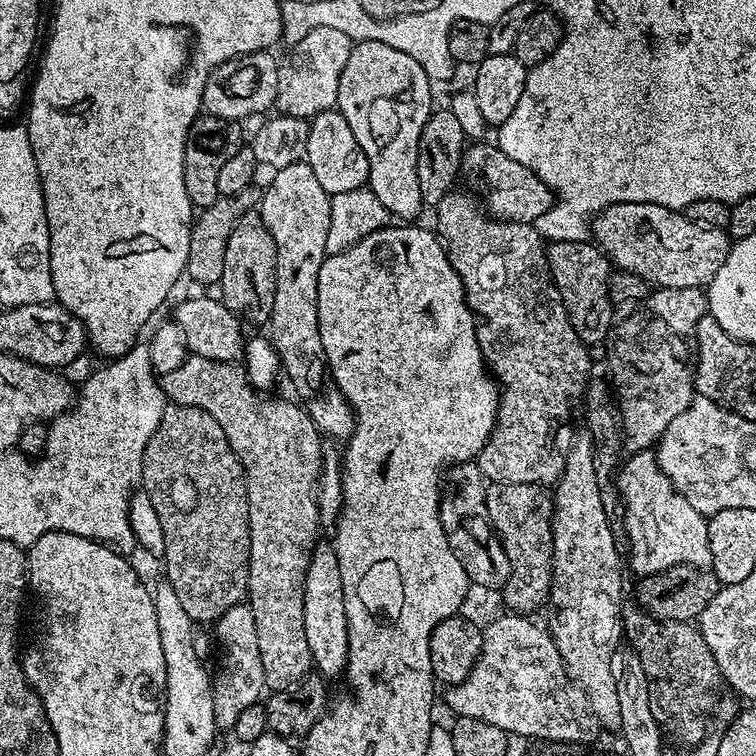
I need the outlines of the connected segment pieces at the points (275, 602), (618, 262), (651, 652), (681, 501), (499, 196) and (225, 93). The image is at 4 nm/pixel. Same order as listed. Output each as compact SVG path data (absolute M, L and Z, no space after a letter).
M189 354L178 366L178 370L170 370L170 374L162 377L165 397L172 404L182 406L194 406L198 410L206 410L222 426L226 434L226 442L230 442L230 450L240 460L244 468L244 477L248 479L248 505L250 506L250 562L248 563L248 594L246 602L250 610L254 610L254 626L258 626L258 650L262 650L262 670L264 671L265 689L272 692L287 692L290 688L295 688L297 684L304 681L305 676L313 671L314 665L310 646L306 643L306 626L302 619L302 598L304 597L304 587L306 586L306 566L310 566L312 551L316 548L318 537L316 531L320 528L320 504L316 501L316 487L320 484L320 463L324 460L324 448L320 445L321 429L310 418L310 414L295 399L275 400L272 394L265 394L257 391L257 388L248 380L248 376L239 363L214 362L210 358L193 356Z
M622 202L611 204L596 213L590 221L590 236L597 248L608 257L619 271L638 274L656 288L702 288L718 274L718 266L728 260L730 237L723 228L694 226L683 211L654 202Z
M635 602L621 607L620 618L623 635L642 662L650 690L650 706L660 723L660 731L669 741L680 740L684 746L699 744L706 736L704 723L720 700L720 687L723 689L726 684L710 646L706 646L706 638L695 623L655 620Z
M655 451L633 452L627 459L624 469L620 472L620 492L624 495L624 532L628 535L627 567L629 569L632 567L637 577L658 574L662 570L671 568L711 569L710 534L705 516L694 510L694 506L690 506L690 502L686 502L686 498L682 498L682 494L676 491L670 478L662 474L656 461Z
M472 142L465 147L464 157L460 163L460 176L463 177L463 179L468 179L469 182L472 183L470 188L473 193L479 194L481 197L488 196L488 204L486 200L487 215L497 220L521 220L523 224L532 224L533 222L539 221L542 217L544 217L545 214L551 210L554 203L554 193L552 189L546 186L546 182L542 182L542 178L538 178L538 174L534 174L534 170L530 170L526 166L522 166L522 162L514 162L514 158L509 158L508 155L502 154L502 150L497 148L495 143L492 142Z
M271 51L247 52L226 64L219 64L206 78L200 103L209 116L256 116L275 105L280 64Z

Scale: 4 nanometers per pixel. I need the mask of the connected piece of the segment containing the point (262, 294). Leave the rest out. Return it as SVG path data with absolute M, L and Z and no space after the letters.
M253 210L242 214L234 230L230 230L230 242L226 242L226 259L222 266L218 296L229 310L245 321L253 320L256 324L267 325L272 319L275 289L276 247L274 238L270 238L270 230L266 230L266 222L262 222L259 211Z

